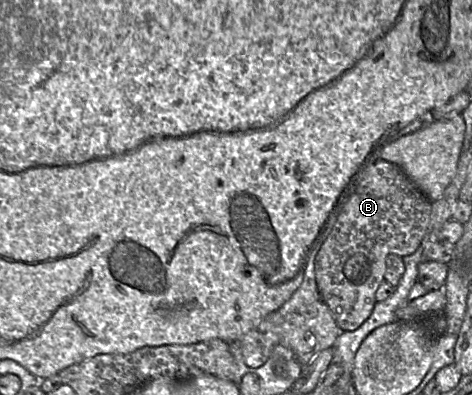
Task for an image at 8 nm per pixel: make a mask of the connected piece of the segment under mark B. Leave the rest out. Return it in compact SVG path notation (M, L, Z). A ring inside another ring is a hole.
M381 158L372 165L364 160L340 196L344 202L332 217L335 223L325 235L322 230L317 239L320 249L315 276L320 300L328 306L338 327L353 331L374 309L376 291L385 281L386 259L411 255L421 245L430 223L432 202L397 165Z

